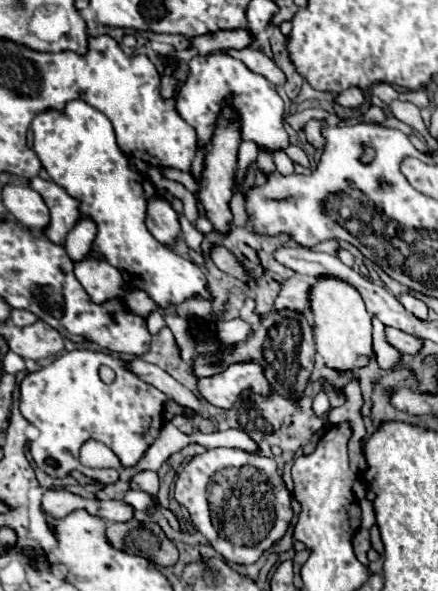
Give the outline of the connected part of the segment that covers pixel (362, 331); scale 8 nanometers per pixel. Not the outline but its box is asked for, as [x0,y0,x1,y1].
[311,278,373,374]

